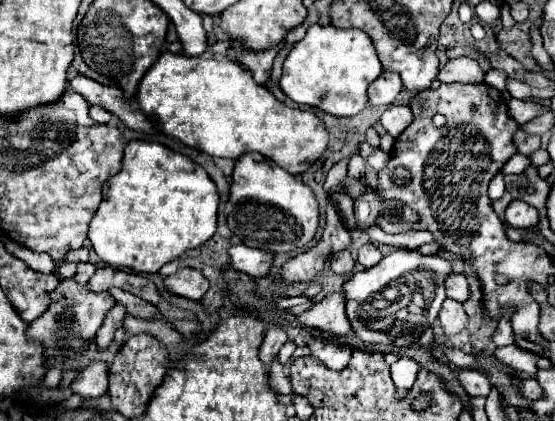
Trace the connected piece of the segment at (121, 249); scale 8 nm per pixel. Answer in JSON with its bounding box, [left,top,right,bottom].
[88,140,216,274]

